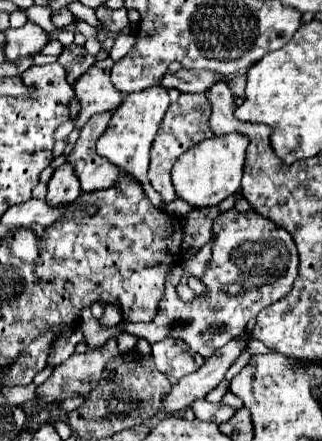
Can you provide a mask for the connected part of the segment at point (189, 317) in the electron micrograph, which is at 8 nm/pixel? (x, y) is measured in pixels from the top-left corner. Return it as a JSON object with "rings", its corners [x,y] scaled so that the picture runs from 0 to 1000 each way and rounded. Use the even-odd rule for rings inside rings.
{"rings":[[[730,472],[686,481],[661,508],[661,580],[624,630],[643,649],[643,676],[575,689],[519,644],[512,671],[494,685],[494,707],[463,735],[388,735],[382,753],[494,776],[519,762],[568,771],[599,798],[649,812],[674,789],[699,785],[717,766],[761,753],[761,739],[817,698],[885,676],[929,626],[929,576],[904,531],[817,494],[798,481],[736,481]]]}

